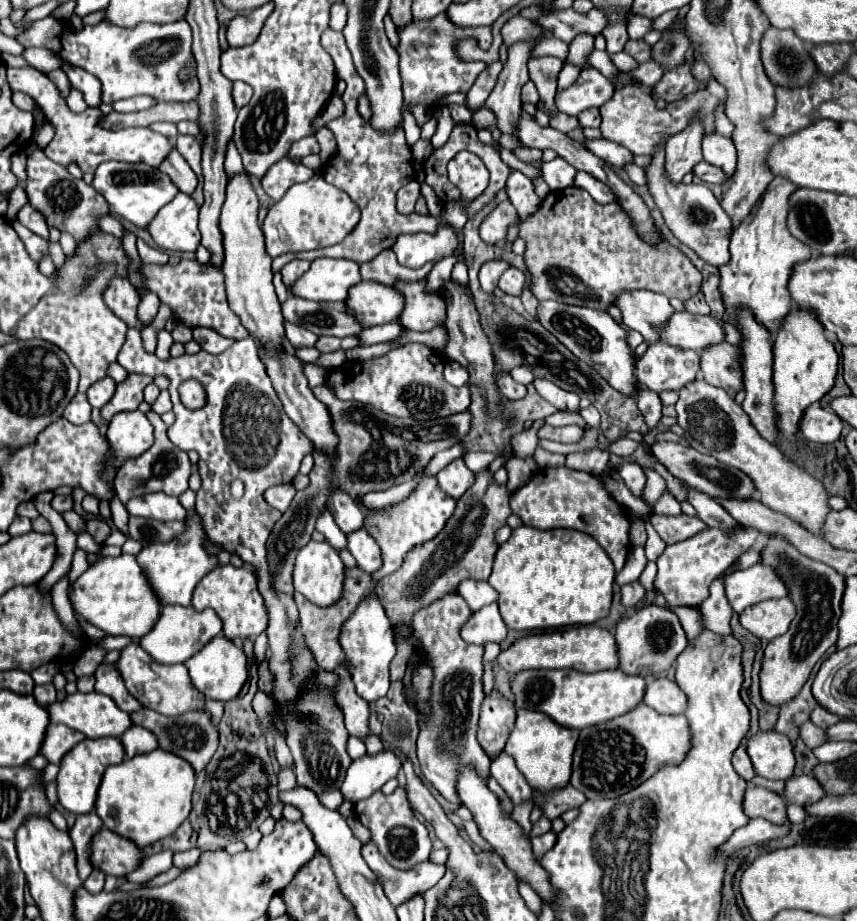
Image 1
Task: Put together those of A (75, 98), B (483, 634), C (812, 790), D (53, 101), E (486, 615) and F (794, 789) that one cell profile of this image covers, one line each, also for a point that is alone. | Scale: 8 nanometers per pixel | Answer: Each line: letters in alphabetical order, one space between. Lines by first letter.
A
B E
C F
D

